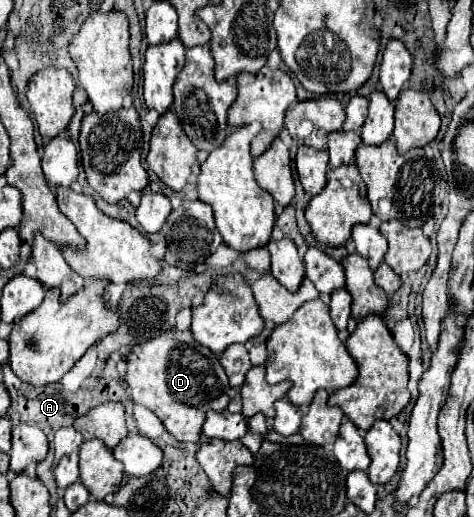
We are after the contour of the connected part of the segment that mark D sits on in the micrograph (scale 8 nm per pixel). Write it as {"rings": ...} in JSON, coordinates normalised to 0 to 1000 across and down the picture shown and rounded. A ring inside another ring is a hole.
{"rings":[[[357,636],[302,667],[285,667],[268,687],[264,741],[276,752],[276,772],[319,791],[382,857],[416,857],[424,826],[441,849],[492,853],[517,841],[517,807],[508,799],[470,795],[483,779],[483,737],[462,691],[416,663],[399,636]],[[445,776],[449,795],[437,795],[445,791]]]}

